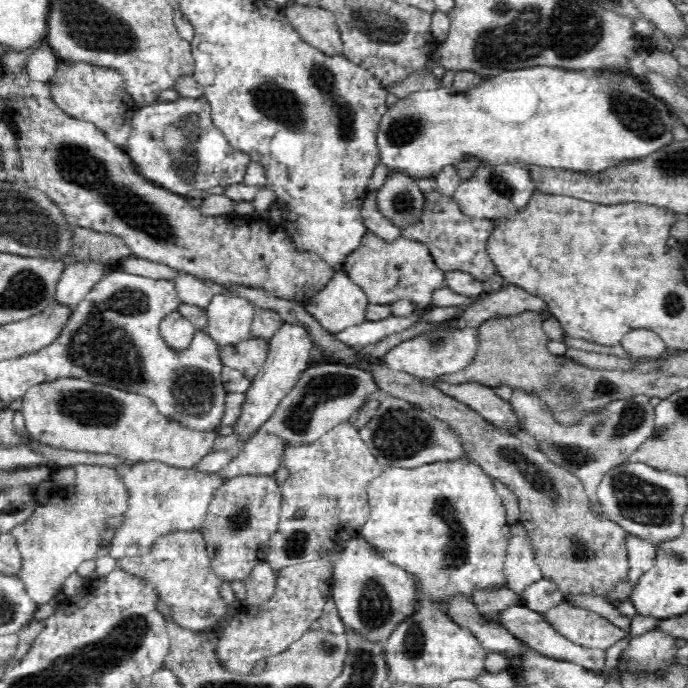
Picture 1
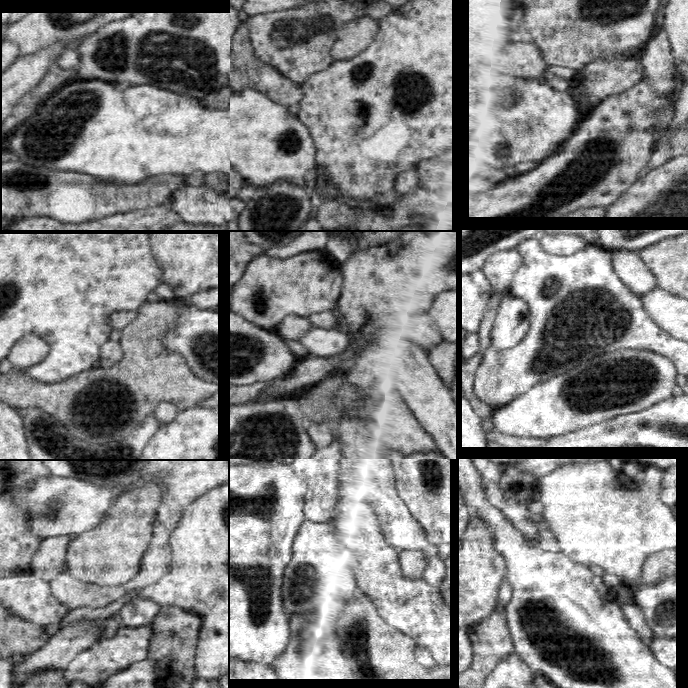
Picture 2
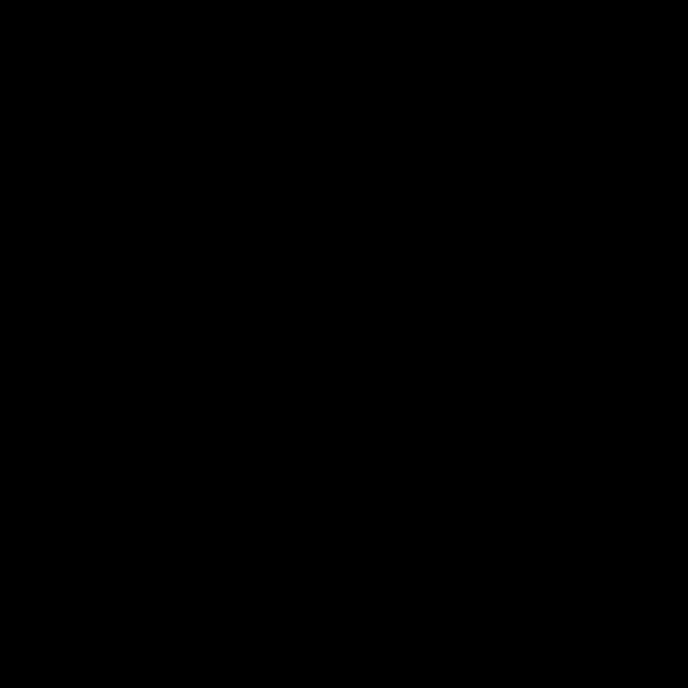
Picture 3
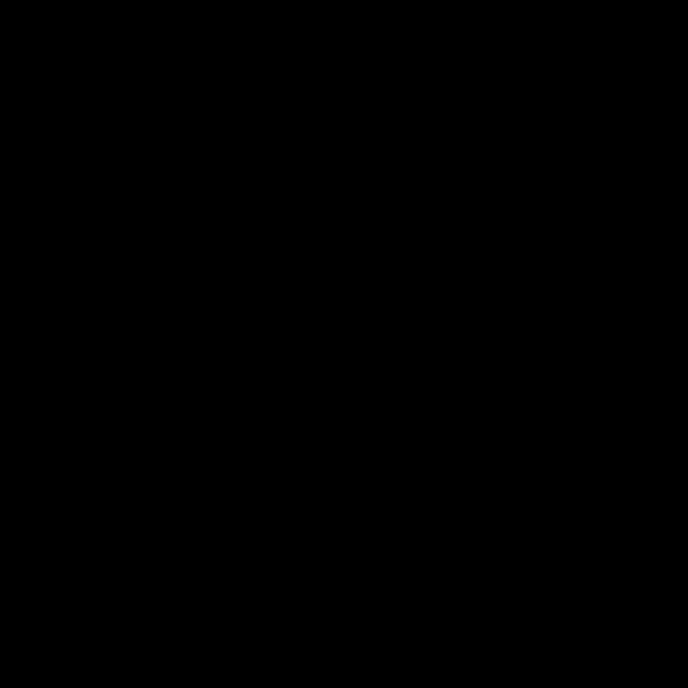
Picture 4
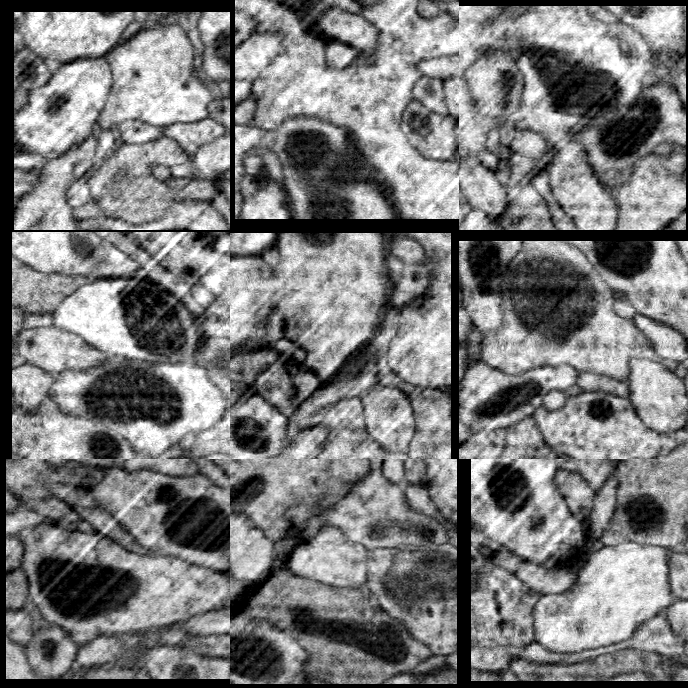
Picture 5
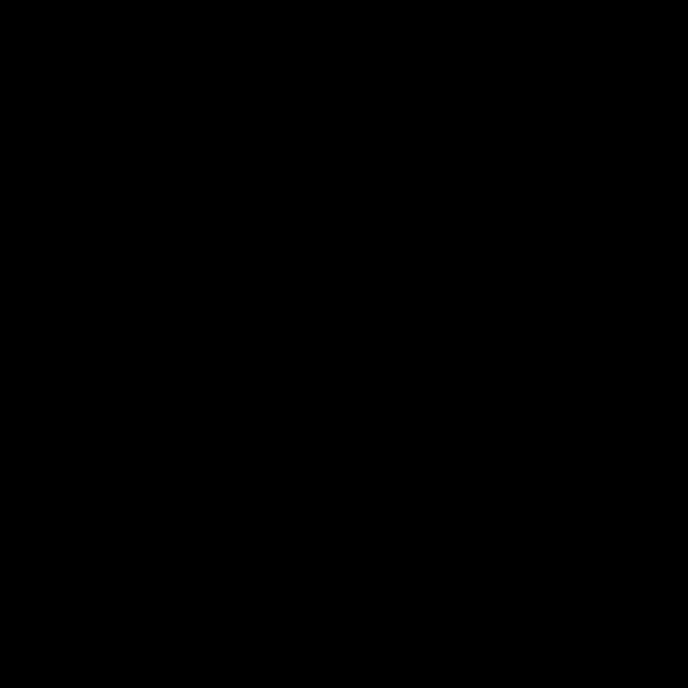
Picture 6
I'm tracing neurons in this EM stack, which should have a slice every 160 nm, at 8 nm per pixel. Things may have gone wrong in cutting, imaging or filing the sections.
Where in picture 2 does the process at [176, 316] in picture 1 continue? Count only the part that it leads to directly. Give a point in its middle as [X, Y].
[511, 327]

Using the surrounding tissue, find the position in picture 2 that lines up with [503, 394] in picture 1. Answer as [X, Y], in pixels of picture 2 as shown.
[170, 407]

